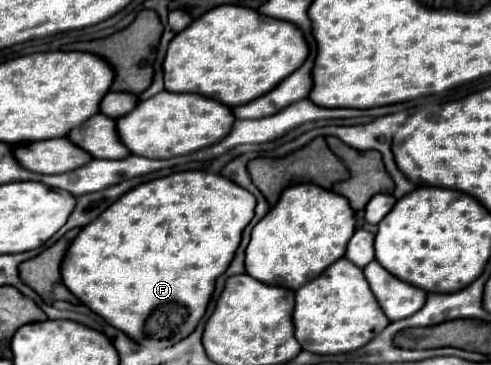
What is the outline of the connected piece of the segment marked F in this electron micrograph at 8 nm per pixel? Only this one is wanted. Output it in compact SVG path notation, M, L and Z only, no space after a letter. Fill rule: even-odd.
M188 170L141 183L121 195L93 223L81 229L67 251L61 277L67 289L115 329L149 349L171 347L185 339L205 315L215 279L229 267L243 229L253 219L255 197L217 173Z

